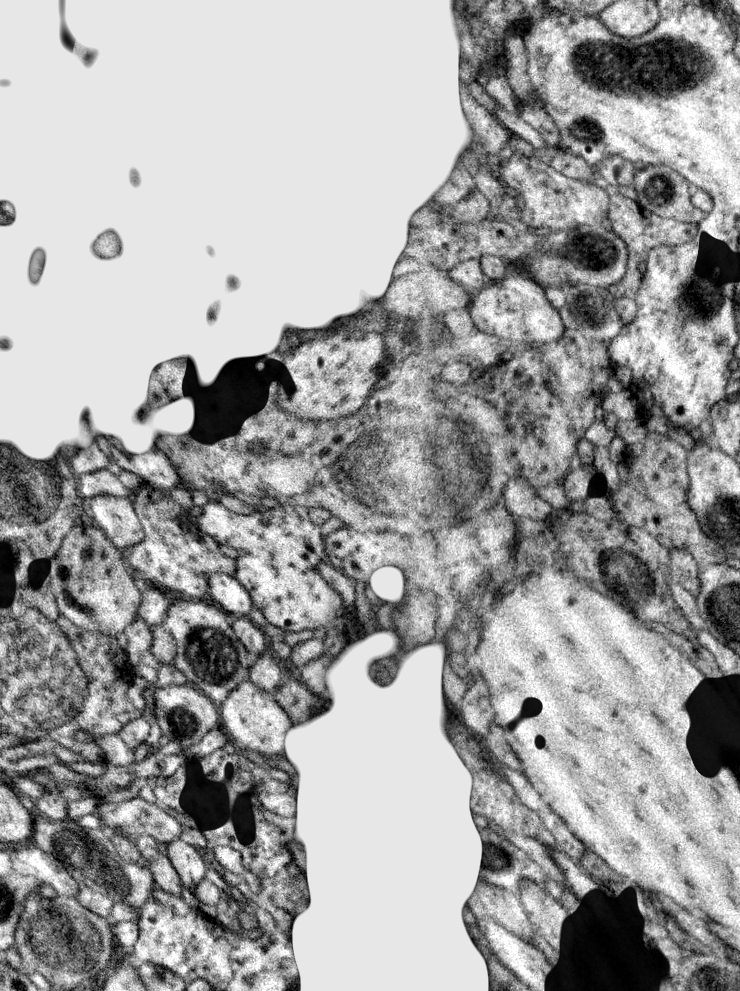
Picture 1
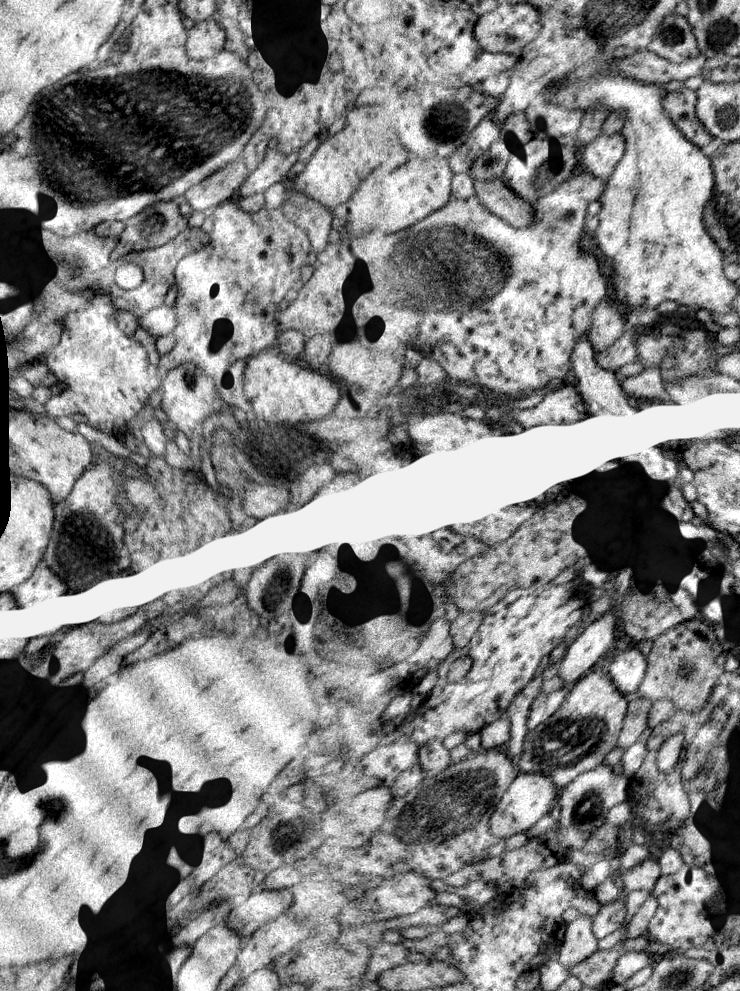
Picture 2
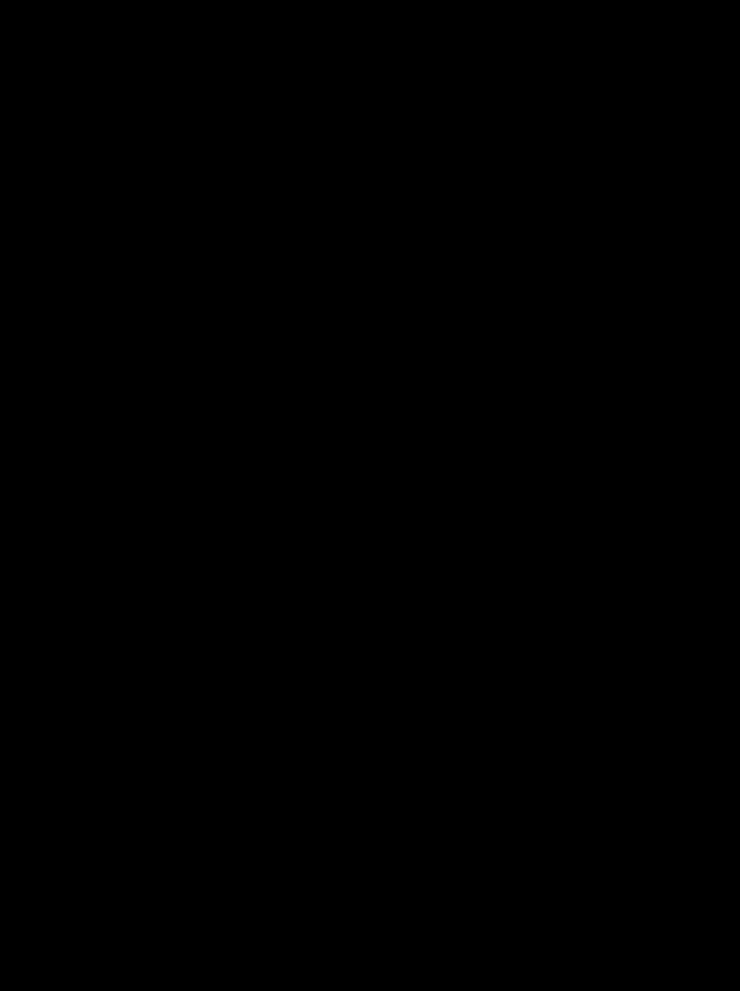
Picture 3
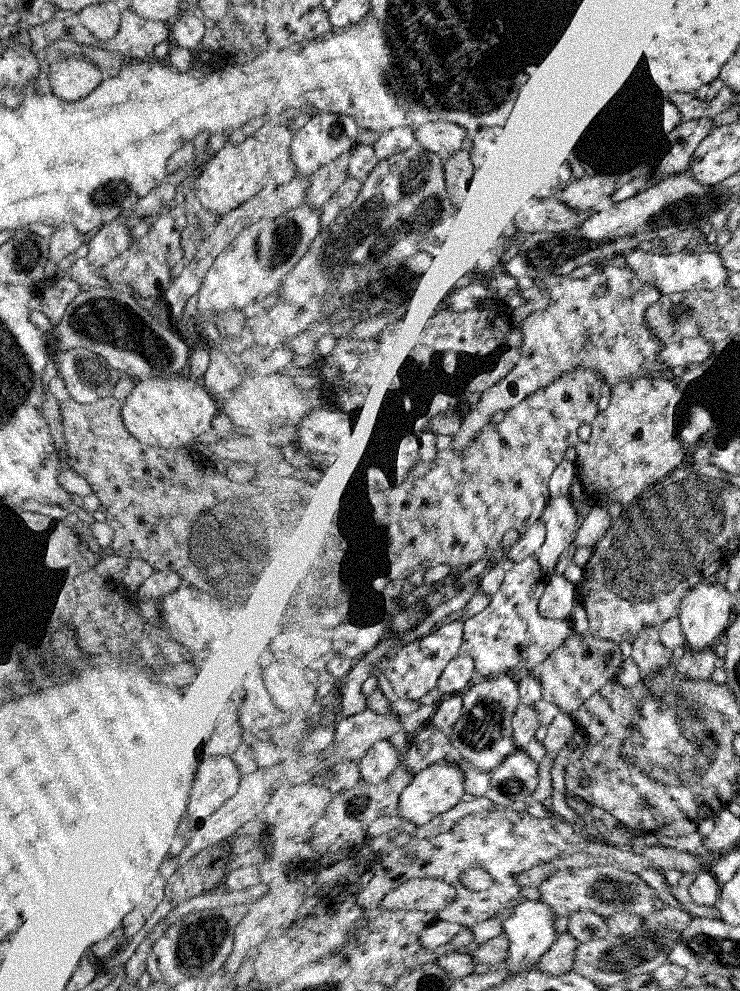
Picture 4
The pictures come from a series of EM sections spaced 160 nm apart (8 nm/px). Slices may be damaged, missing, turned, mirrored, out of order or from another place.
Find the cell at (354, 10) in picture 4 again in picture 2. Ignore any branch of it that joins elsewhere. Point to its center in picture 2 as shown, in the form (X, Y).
(506, 29)

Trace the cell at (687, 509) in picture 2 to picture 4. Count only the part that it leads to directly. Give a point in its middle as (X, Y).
(561, 519)

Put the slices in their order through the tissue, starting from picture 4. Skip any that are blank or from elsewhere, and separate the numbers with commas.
4, 1, 2

